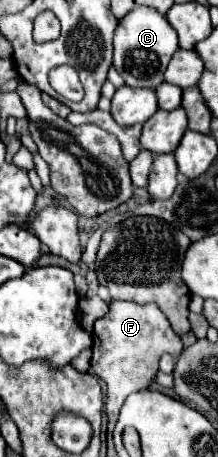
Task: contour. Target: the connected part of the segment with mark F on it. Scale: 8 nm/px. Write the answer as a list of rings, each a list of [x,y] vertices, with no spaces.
[[[112,301],[110,311],[102,319],[96,319],[92,331],[92,371],[108,385],[108,433],[112,433],[124,399],[134,391],[146,389],[154,381],[160,357],[164,353],[178,357],[182,349],[182,339],[172,331],[168,319],[164,317],[158,305]]]

